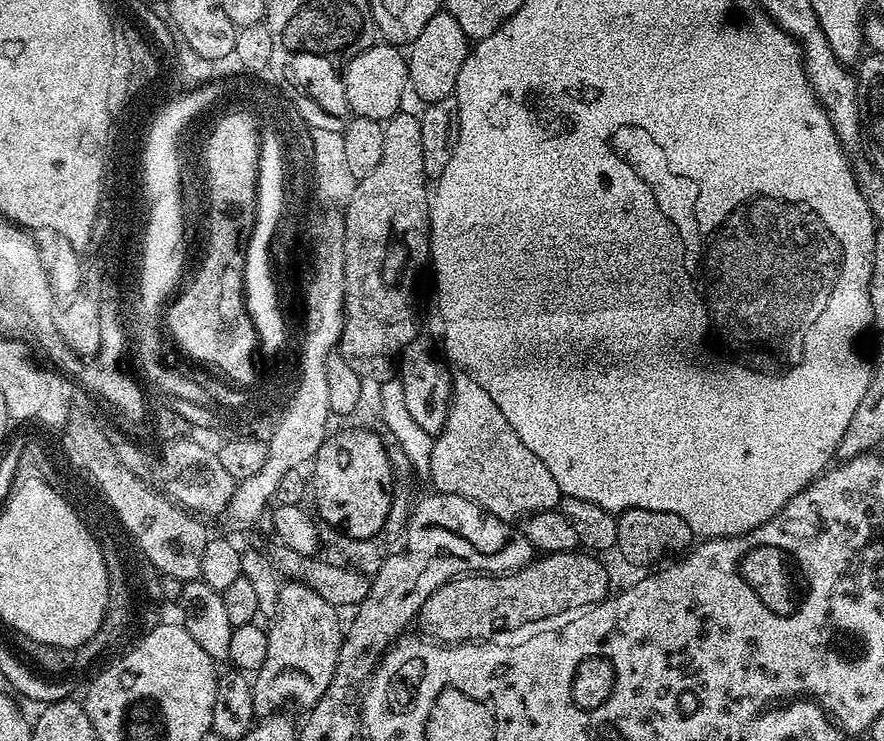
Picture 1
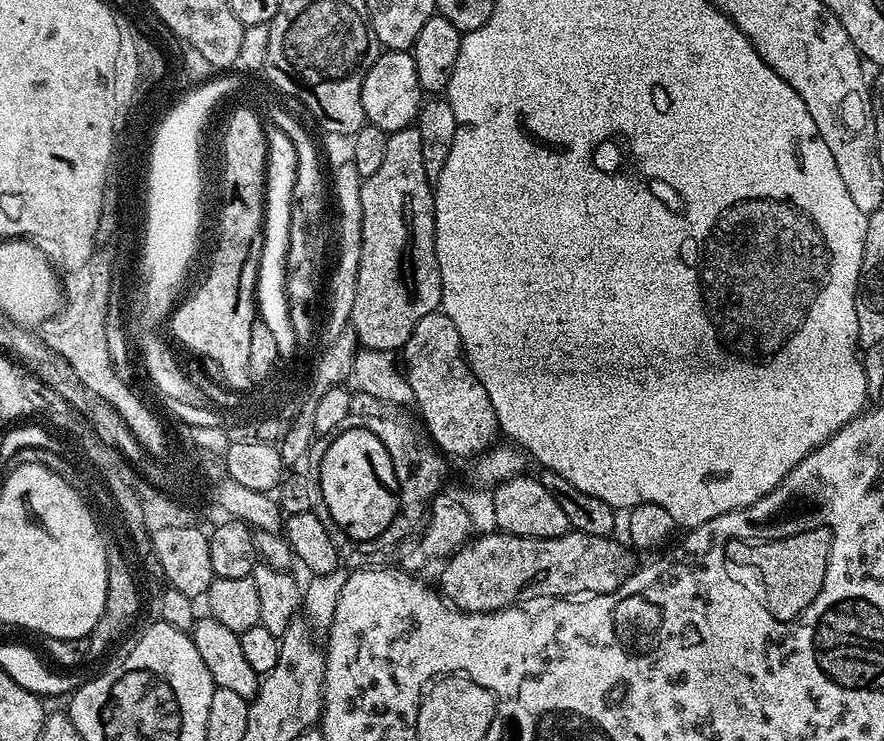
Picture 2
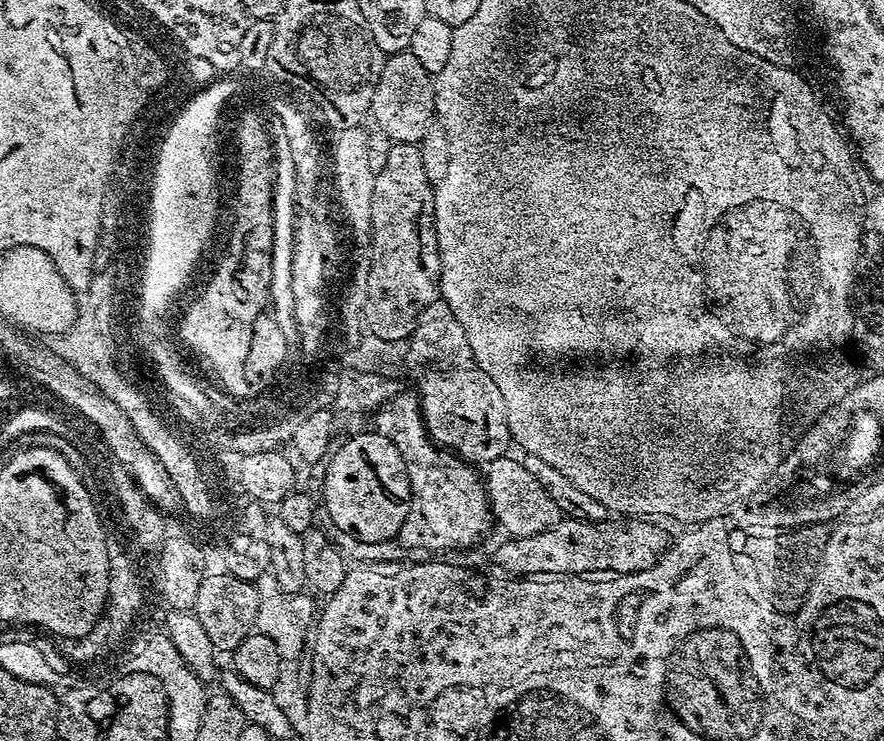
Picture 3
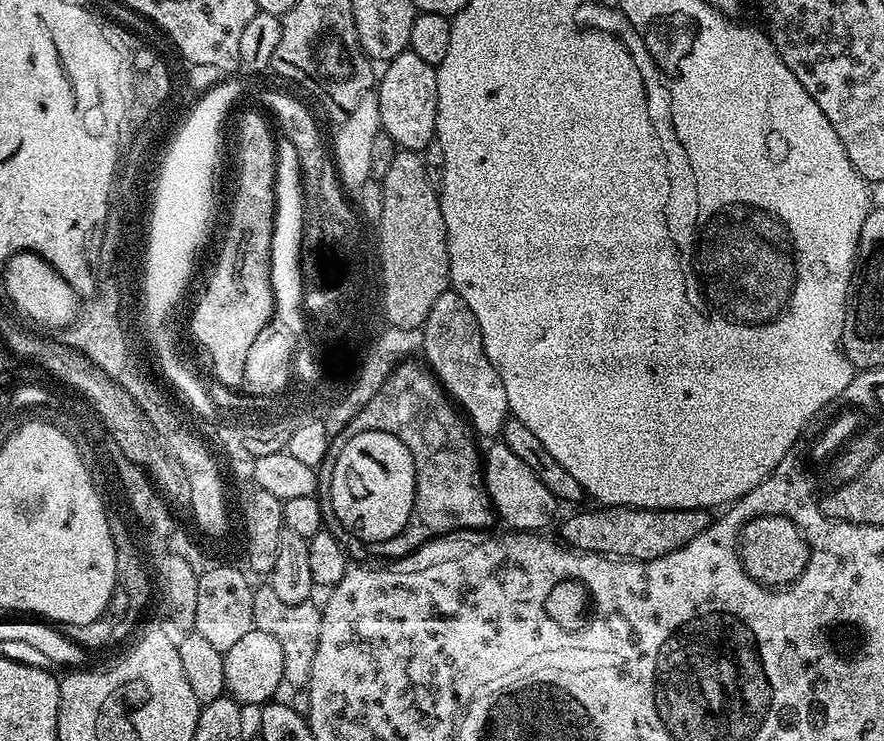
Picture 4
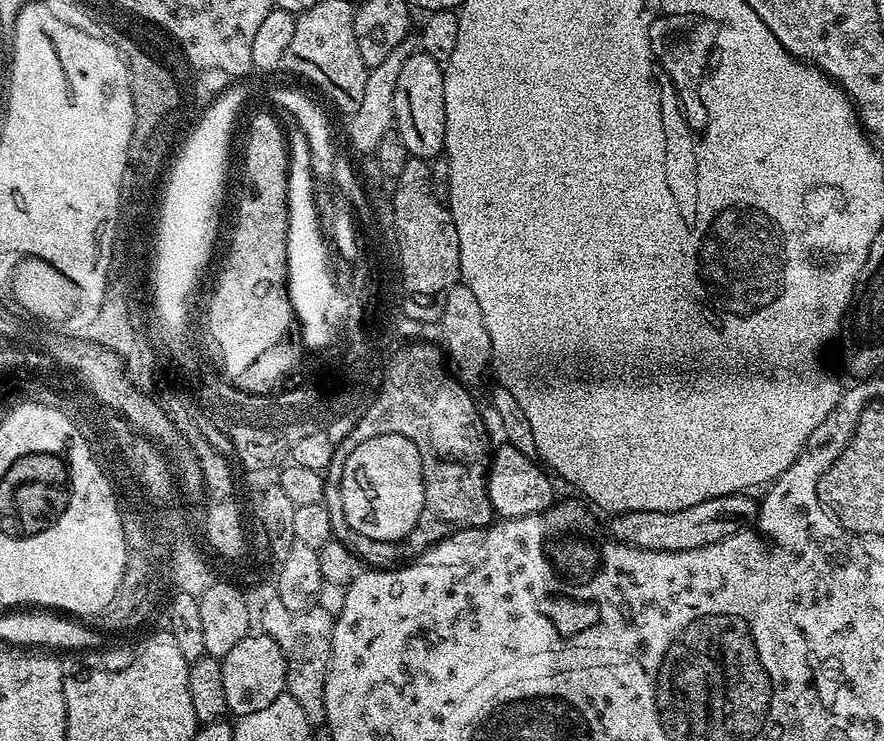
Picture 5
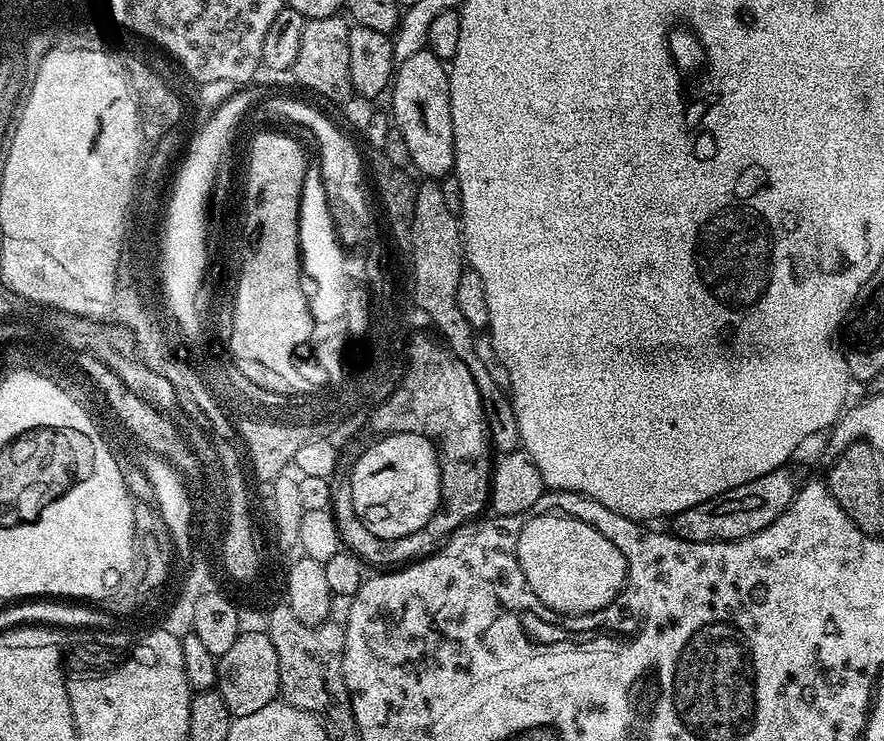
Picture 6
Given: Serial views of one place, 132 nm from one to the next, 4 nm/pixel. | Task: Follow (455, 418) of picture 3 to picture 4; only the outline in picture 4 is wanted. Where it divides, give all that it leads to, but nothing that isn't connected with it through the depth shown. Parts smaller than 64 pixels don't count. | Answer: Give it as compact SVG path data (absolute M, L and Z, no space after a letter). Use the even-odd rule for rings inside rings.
M455 290L443 292L438 302L430 306L430 314L426 318L423 331L422 356L425 356L423 359L427 367L443 384L445 392L452 397L469 425L481 437L499 437L504 430L504 421L510 416L506 402L506 386L502 386L498 370L494 370L490 358L484 353L482 334L478 318L474 318L474 310L466 306L466 302Z

